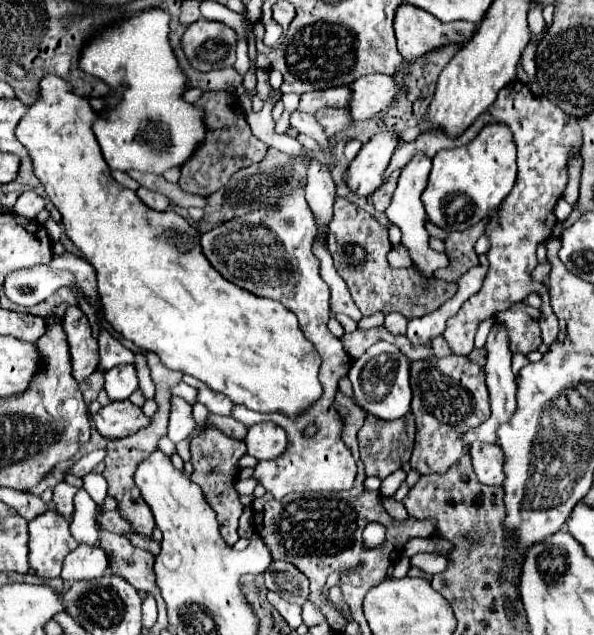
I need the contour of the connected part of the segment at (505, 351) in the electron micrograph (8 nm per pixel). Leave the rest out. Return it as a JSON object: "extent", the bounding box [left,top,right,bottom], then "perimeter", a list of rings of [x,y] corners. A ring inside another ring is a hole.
{"extent":[462,317,516,445],"perimeter":[[[494,317],[494,323],[492,323],[492,329],[488,333],[488,339],[486,339],[486,387],[488,387],[488,393],[490,393],[490,405],[492,405],[492,415],[488,421],[484,421],[482,425],[478,425],[476,429],[470,429],[468,433],[462,435],[464,439],[464,445],[470,445],[474,441],[482,441],[482,443],[496,443],[496,437],[494,437],[494,429],[498,425],[502,425],[502,421],[508,421],[510,419],[510,413],[514,413],[514,405],[516,405],[516,385],[514,385],[514,373],[512,373],[512,367],[510,367],[510,357],[512,357],[512,351],[510,351],[510,339],[508,339],[508,333],[506,333],[506,327],[500,325]]]}

